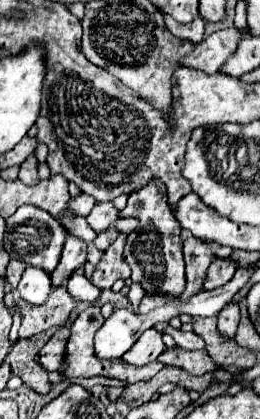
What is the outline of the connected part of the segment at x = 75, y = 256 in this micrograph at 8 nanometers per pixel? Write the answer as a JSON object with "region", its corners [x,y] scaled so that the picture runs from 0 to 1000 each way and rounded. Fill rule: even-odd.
{"region":[[[262,566],[254,580],[246,580],[246,594],[238,594],[231,628],[223,628],[223,637],[192,652],[200,685],[246,680],[246,675],[269,666],[269,656],[277,656],[292,642],[308,642],[323,628],[331,628],[331,575],[292,570],[292,566]]]}

